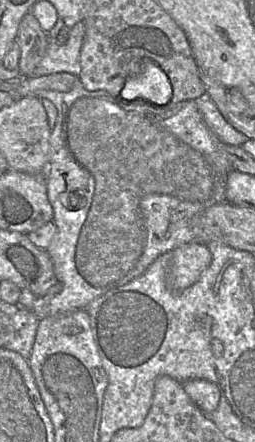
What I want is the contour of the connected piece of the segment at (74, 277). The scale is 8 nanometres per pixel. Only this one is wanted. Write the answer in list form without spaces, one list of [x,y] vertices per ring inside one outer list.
[[[77,80],[68,92],[43,90],[37,97],[50,100],[58,113],[49,138],[51,168],[49,177],[46,179],[47,197],[53,208],[53,222],[57,227],[57,232],[46,251],[52,260],[55,278],[63,285],[61,292],[50,299],[38,299],[37,308],[32,311],[40,320],[47,316],[85,309],[97,297],[140,276],[159,256],[194,241],[194,234],[190,227],[191,219],[205,209],[225,202],[227,176],[232,168],[226,157],[226,144],[221,142],[208,128],[195,100],[176,104],[169,102],[165,106],[157,106],[141,100],[118,100],[103,90],[86,90],[80,80]]]

